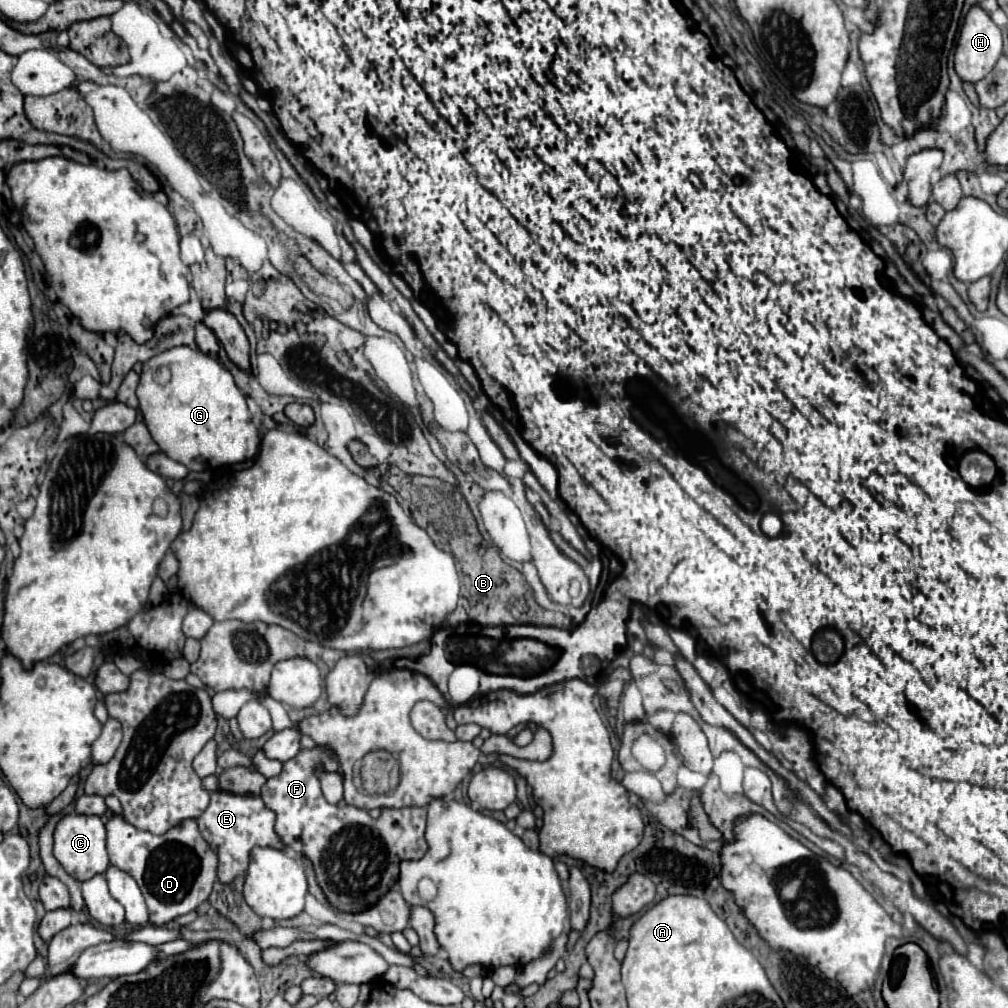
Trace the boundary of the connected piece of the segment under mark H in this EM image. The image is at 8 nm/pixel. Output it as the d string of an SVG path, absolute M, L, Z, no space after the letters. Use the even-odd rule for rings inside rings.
M972 6L964 18L962 28L960 28L960 38L958 38L956 52L954 52L956 74L964 82L974 84L992 70L992 66L998 62L1000 54L1002 54L1002 32L1000 32L1000 28L992 22L992 18L988 16L988 12L984 8Z

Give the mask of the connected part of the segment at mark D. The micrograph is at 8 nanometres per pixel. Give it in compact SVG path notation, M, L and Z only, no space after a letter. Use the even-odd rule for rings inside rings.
M114 816L106 824L110 864L128 872L140 886L150 912L152 926L166 926L176 916L198 908L212 892L218 858L198 832L196 820L188 818L162 836L136 830L132 824Z

